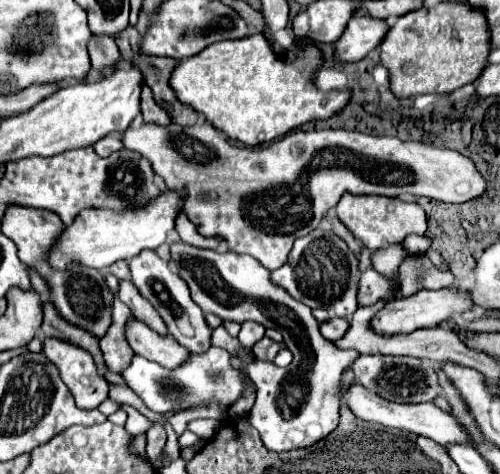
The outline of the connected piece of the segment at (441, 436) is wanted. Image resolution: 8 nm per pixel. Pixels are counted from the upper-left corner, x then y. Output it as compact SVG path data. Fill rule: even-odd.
M354 383L348 389L344 389L340 385L338 395L348 405L348 409L362 421L372 421L372 423L380 423L384 427L410 431L414 435L434 439L440 445L448 445L448 441L466 441L468 445L472 445L472 439L464 433L462 425L458 425L458 421L454 421L454 417L450 413L438 409L434 403L394 403L394 401L384 401L382 397L376 397L376 393L368 393L368 389L364 389L362 385L354 385Z

